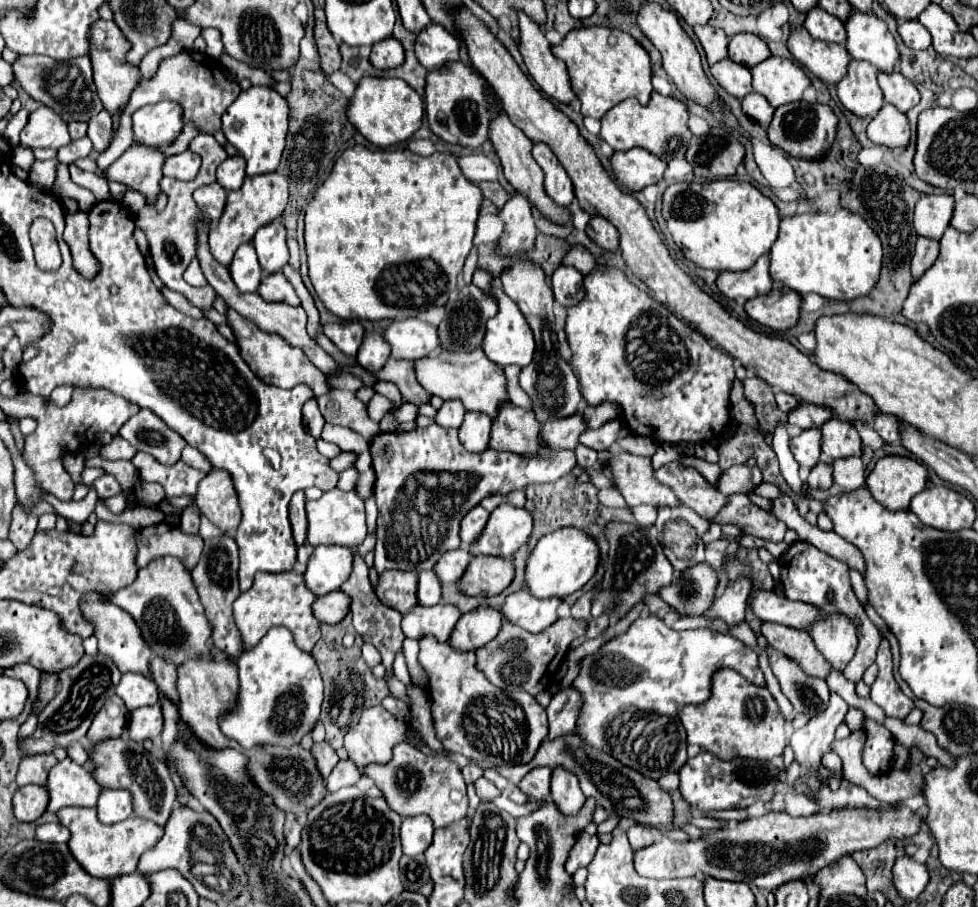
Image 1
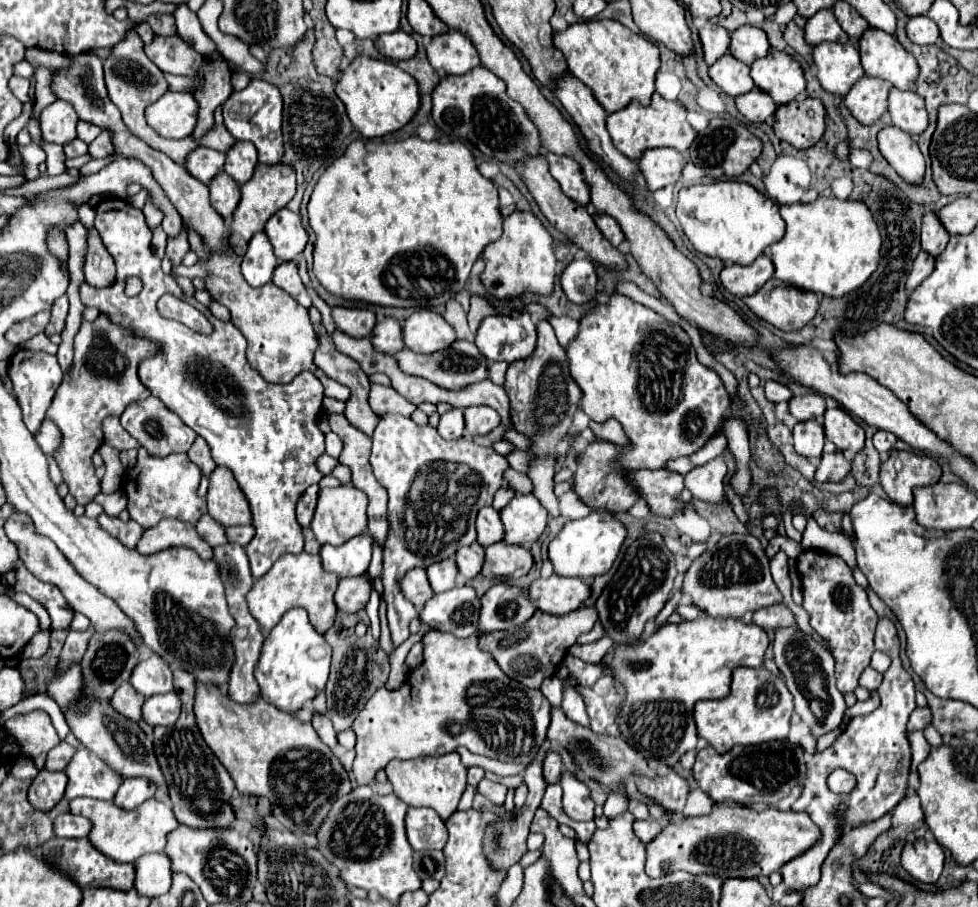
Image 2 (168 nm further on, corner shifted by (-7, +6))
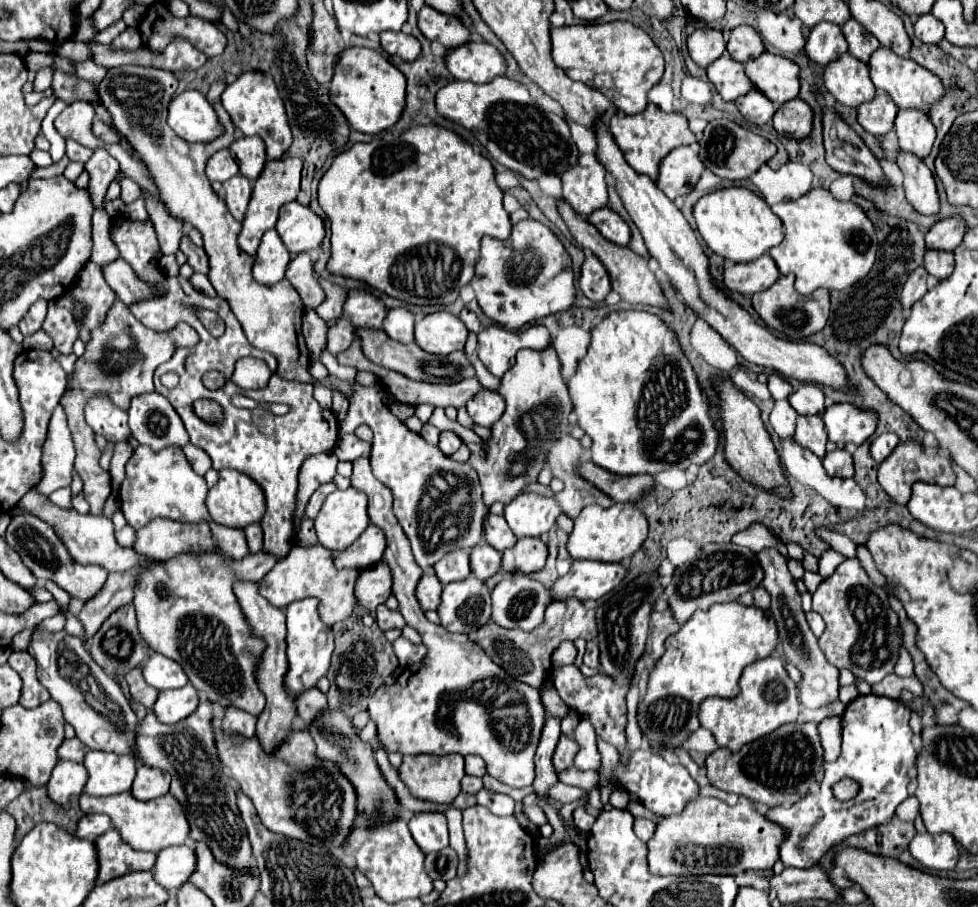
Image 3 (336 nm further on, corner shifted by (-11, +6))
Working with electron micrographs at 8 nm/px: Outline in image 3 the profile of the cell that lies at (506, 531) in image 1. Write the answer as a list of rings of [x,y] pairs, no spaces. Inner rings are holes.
[[[520,493],[504,507],[504,519],[518,539],[546,535],[560,513],[562,509],[554,497],[538,493]]]

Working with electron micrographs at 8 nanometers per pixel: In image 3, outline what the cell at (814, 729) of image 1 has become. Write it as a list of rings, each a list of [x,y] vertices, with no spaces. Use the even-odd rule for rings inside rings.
[[[858,559],[842,561],[836,571],[820,583],[812,597],[812,605],[826,621],[826,631],[818,639],[818,645],[832,665],[850,669],[870,685],[882,681],[888,673],[894,673],[896,655],[902,647],[898,615],[892,611],[884,589],[872,583]]]

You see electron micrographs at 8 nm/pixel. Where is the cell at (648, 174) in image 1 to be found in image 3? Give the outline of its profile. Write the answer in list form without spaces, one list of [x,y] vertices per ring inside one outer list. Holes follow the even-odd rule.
[[[676,147],[660,163],[656,185],[668,199],[674,201],[680,195],[688,195],[696,187],[704,169],[704,163],[692,147]]]

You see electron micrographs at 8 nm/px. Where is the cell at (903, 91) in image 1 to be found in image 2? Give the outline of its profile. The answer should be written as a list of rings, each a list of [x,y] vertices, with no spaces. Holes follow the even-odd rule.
[[[892,87],[888,111],[890,111],[892,123],[912,135],[922,133],[928,125],[924,99],[920,99],[916,91],[896,91],[896,87]]]

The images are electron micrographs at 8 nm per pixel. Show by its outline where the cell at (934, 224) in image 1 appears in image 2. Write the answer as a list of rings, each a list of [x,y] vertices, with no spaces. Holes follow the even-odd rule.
[[[926,211],[924,223],[922,223],[922,249],[938,257],[946,249],[948,239],[950,235],[944,231],[944,225],[940,223],[940,219],[936,219],[936,213]]]

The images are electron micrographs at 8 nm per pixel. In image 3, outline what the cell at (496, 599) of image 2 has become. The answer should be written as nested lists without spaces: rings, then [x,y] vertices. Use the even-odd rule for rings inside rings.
[[[526,575],[502,579],[492,589],[492,621],[500,627],[536,629],[544,621],[544,611],[552,603],[540,581]]]

